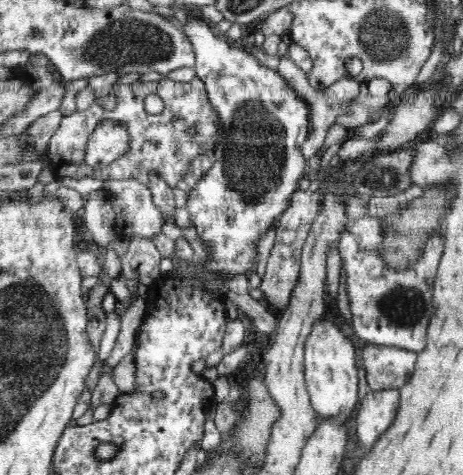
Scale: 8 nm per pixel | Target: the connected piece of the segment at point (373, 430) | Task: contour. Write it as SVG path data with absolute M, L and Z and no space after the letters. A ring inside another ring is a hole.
M399 390L371 391L359 404L356 416L358 442L367 451L374 446L378 436L394 422L399 407Z

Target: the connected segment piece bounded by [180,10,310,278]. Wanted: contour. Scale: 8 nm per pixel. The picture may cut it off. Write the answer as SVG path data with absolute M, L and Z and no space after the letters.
M192 10L187 11L187 15L188 22L184 26L180 26L180 28L193 46L193 51L195 52L195 71L198 78L204 82L207 98L210 99L210 104L217 112L219 122L222 123L222 132L219 134L218 142L211 153L214 160L212 168L201 176L201 179L187 192L186 196L186 213L191 218L193 226L196 228L197 234L199 234L199 238L201 238L201 242L203 242L203 246L209 254L207 259L199 259L197 262L205 262L205 268L209 272L219 274L221 278L234 278L236 274L249 276L254 271L254 264L256 264L256 244L258 244L258 240L262 238L262 234L268 232L268 228L275 226L282 212L288 208L292 194L301 187L301 183L303 182L304 168L306 168L308 161L302 155L302 142L306 140L309 135L308 132L310 132L309 106L289 84L286 84L286 81L278 71L274 71L258 63L258 59L249 52L246 52L244 48L232 46L229 40L216 32L215 27L202 17L196 16Z

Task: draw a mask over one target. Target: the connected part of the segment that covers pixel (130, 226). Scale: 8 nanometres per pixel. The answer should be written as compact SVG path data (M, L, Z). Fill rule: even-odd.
M106 179L103 189L107 191L115 212L115 226L120 235L150 239L162 233L162 214L153 200L151 190L138 179Z

